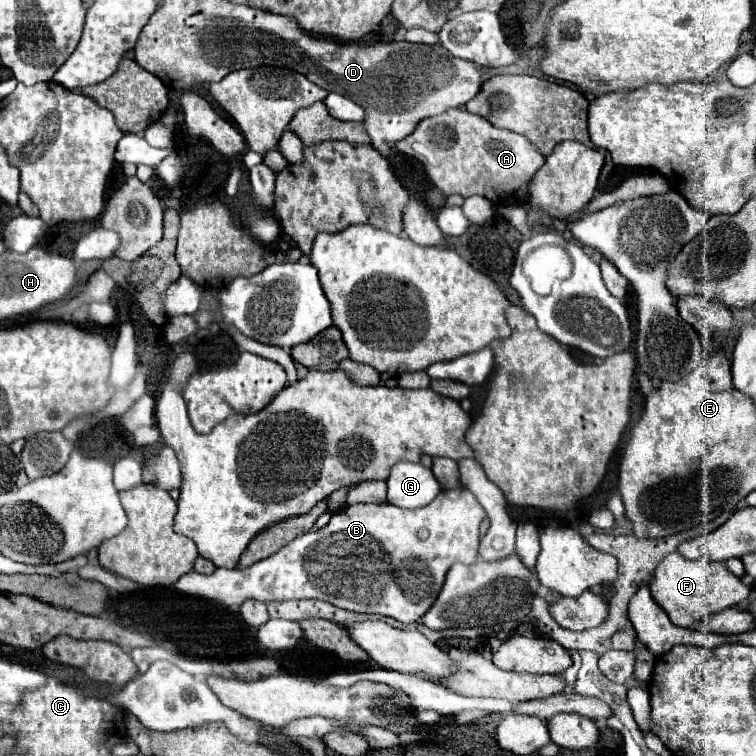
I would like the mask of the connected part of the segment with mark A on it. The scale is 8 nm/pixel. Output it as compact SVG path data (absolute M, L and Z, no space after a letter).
M452 109L452 111L446 111L442 115L424 119L424 123L422 125L418 123L416 131L412 135L408 135L406 139L398 141L396 147L402 153L418 159L426 167L430 181L444 195L454 195L454 193L458 193L462 197L482 195L496 205L526 205L530 199L530 189L528 189L530 181L532 181L534 173L546 161L546 157L526 137L512 133L512 131L506 131L506 129L498 129L492 123L488 123L484 117L468 113L466 109Z

